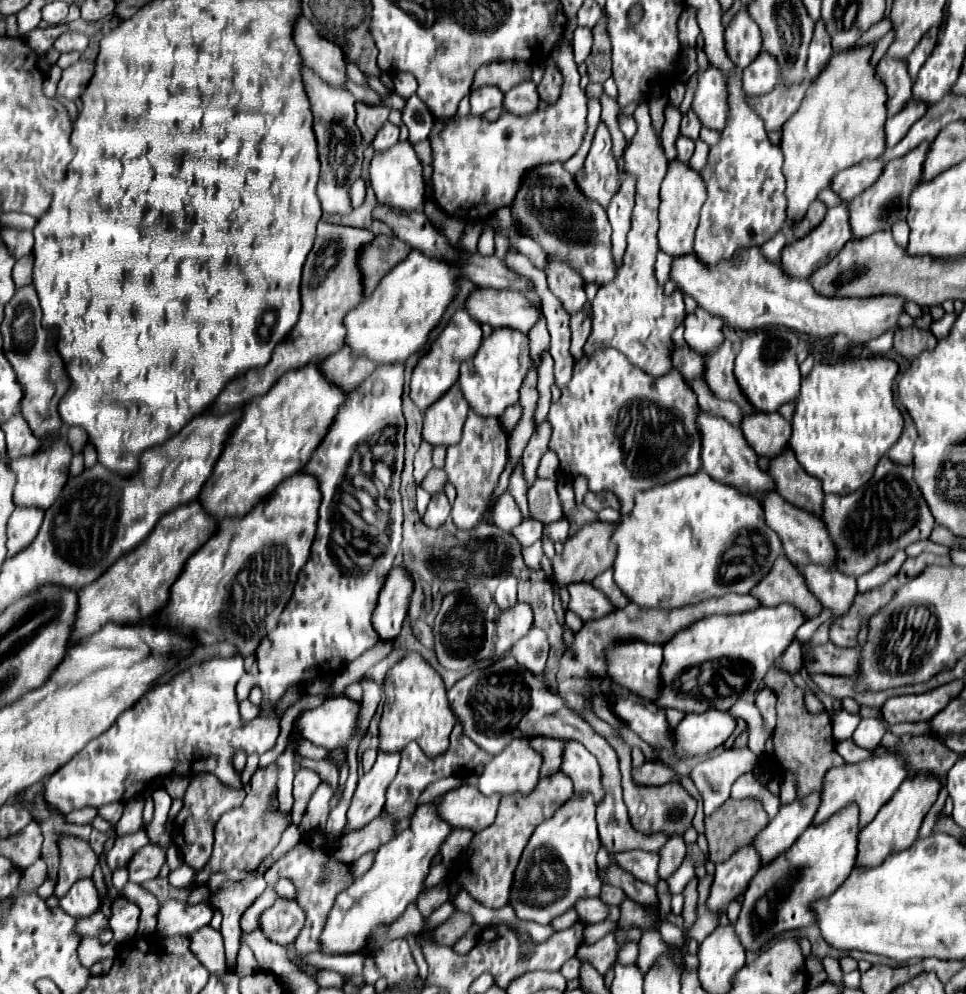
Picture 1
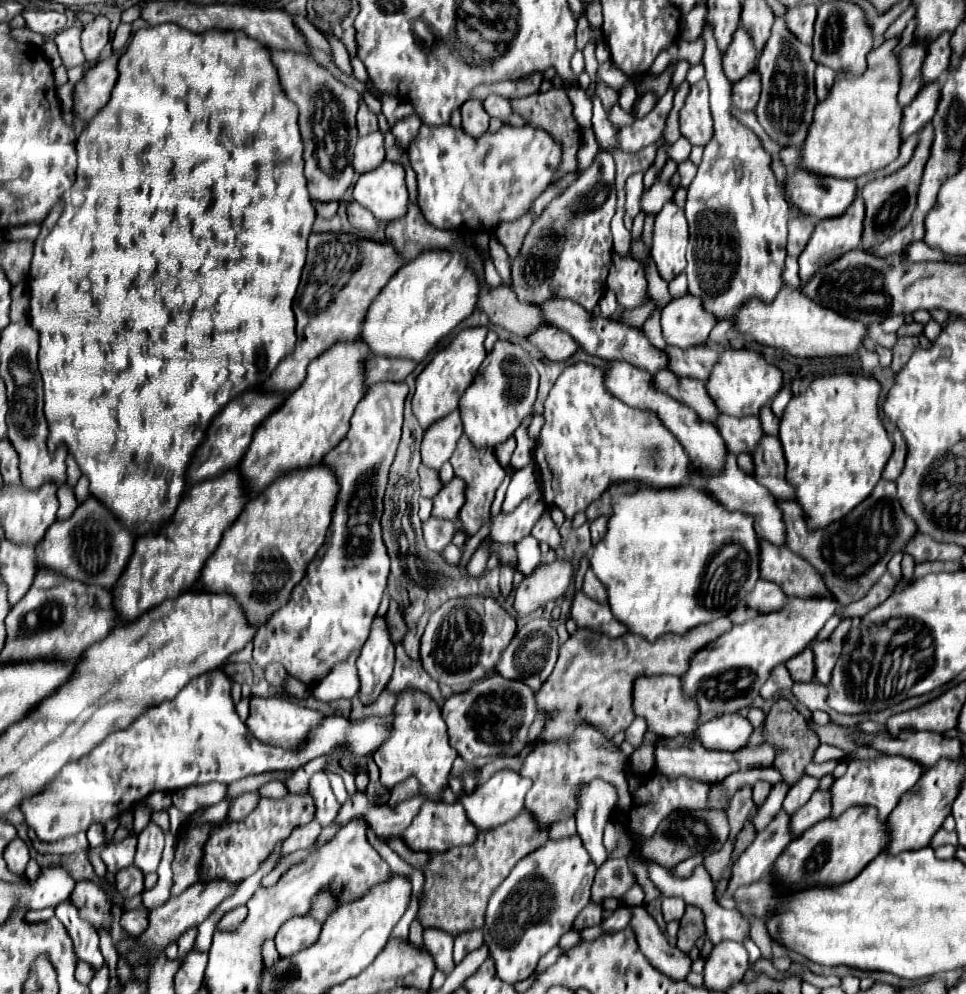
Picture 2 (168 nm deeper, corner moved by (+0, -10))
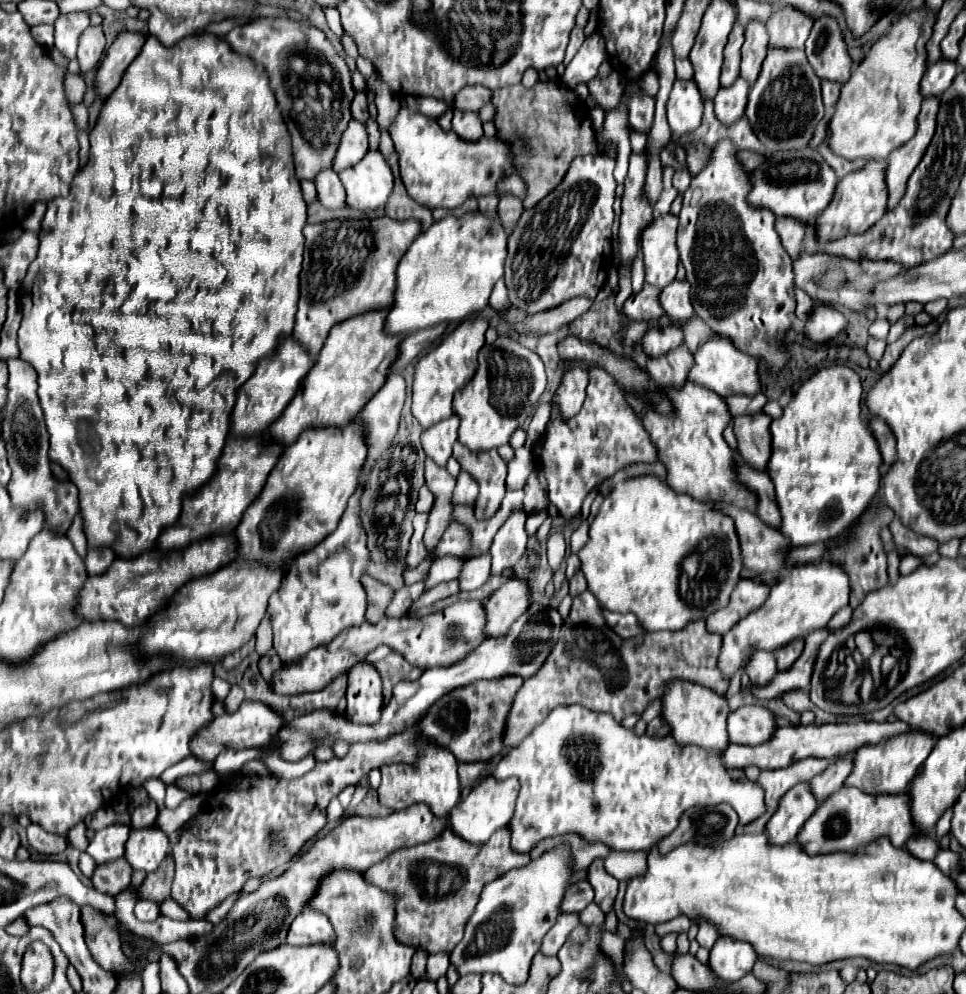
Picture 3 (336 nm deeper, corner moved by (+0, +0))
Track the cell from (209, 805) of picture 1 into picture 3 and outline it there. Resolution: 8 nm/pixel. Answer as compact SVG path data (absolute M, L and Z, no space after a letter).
M164 858L162 866L154 872L148 874L142 886L136 888L136 898L150 898L154 902L162 902L164 898L170 896L170 886L172 886L172 876L174 876L174 860Z

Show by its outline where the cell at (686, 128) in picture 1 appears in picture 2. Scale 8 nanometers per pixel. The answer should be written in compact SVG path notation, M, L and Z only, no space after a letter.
M678 138L678 140L670 146L668 156L680 164L682 160L686 160L686 158L690 156L690 148L692 148L692 146L690 146L690 142L688 142L686 138Z

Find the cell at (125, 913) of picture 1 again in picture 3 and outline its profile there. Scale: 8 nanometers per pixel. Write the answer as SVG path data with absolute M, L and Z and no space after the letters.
M140 900L140 902L136 902L134 914L142 922L154 922L160 916L160 910L158 910L156 902L152 902L152 900Z

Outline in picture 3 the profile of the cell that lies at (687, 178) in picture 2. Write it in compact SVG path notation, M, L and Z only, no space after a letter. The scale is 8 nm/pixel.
M688 170L676 172L676 174L674 174L674 178L672 178L672 184L674 184L674 188L676 188L680 194L684 194L684 192L686 192L686 188L690 186L690 174L688 174Z

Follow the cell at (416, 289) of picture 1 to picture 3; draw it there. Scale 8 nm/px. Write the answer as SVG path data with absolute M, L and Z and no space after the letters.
M464 214L462 218L446 216L440 222L434 222L428 230L424 230L408 248L404 258L398 264L398 290L394 294L394 308L386 320L388 334L412 334L424 328L438 326L442 322L462 322L486 308L490 292L498 278L504 274L506 260L506 240L508 234L500 222L500 218L486 218L484 214Z

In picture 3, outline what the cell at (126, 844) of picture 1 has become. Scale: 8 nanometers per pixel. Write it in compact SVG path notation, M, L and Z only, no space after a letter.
M112 824L104 830L98 830L88 842L86 852L96 860L96 864L118 860L124 856L124 844L130 834L130 828L124 824Z

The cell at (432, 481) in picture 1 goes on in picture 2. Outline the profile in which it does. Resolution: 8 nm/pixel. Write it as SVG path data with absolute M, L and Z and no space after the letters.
M452 478L450 482L446 482L442 486L442 492L438 492L438 496L434 496L434 510L432 514L438 518L448 518L448 520L456 520L458 510L464 504L464 480L460 478Z

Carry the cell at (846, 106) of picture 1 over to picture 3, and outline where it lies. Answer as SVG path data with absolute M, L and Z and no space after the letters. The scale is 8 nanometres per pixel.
M926 6L906 12L896 24L892 24L890 32L886 32L868 52L868 58L860 62L854 70L850 80L842 86L840 100L836 102L836 112L830 120L830 150L846 160L884 160L890 150L902 146L914 136L918 126L918 110L924 100L920 92L920 80L926 72L926 42L932 36L932 28L936 22L936 12L928 10Z

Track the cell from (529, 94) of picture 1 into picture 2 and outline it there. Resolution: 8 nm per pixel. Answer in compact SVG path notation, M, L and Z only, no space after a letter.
M492 94L484 100L484 108L490 116L494 118L500 118L502 122L506 122L512 114L514 114L514 108L512 108L512 100L510 98L504 98L504 96L498 96L498 94Z

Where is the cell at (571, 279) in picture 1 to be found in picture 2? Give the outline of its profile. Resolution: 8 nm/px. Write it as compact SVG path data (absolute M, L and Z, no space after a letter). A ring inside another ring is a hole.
M598 154L594 162L578 176L576 182L572 182L558 198L554 198L548 208L534 220L526 240L524 240L524 252L512 260L512 288L518 296L518 300L524 300L528 304L540 304L546 298L558 296L558 298L570 298L584 306L588 312L594 310L598 304L600 296L606 290L606 276L608 276L608 266L610 266L610 252L612 252L612 232L610 232L610 220L616 212L616 186L614 186L614 160L610 154ZM540 244L554 244L548 248L556 248L554 262L552 262L552 272L546 276L536 274L534 270L534 254L530 252L532 248Z

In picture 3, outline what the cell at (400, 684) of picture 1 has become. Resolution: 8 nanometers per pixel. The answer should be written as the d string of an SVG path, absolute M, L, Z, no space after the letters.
M424 740L424 746L420 746L418 762L414 766L392 764L380 770L382 784L378 788L378 798L386 808L394 812L410 808L414 804L426 804L436 818L448 818L452 808L458 806L460 802L460 782L456 768L458 768L458 760L452 756L452 752Z

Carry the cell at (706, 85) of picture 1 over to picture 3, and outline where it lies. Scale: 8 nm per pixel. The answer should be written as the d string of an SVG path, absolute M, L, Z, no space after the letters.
M676 80L666 104L672 134L682 136L686 132L694 132L702 122L702 110L704 102L694 80Z

